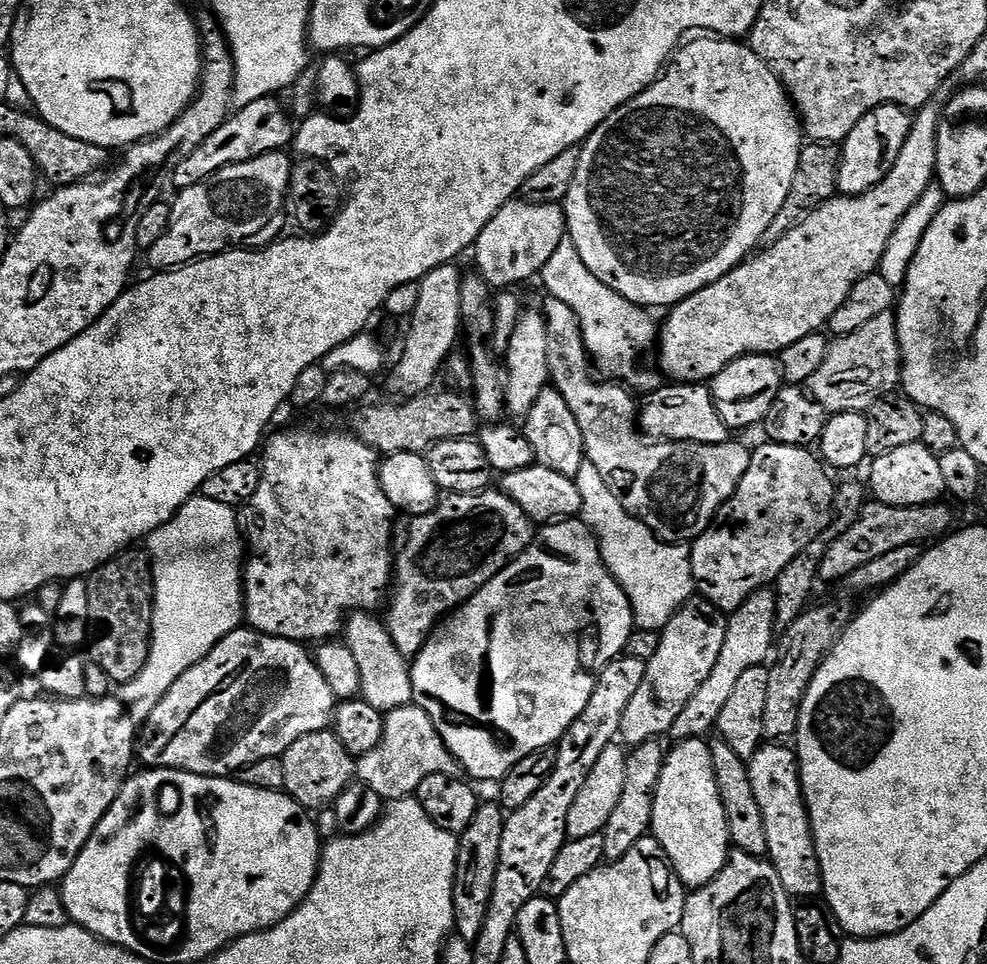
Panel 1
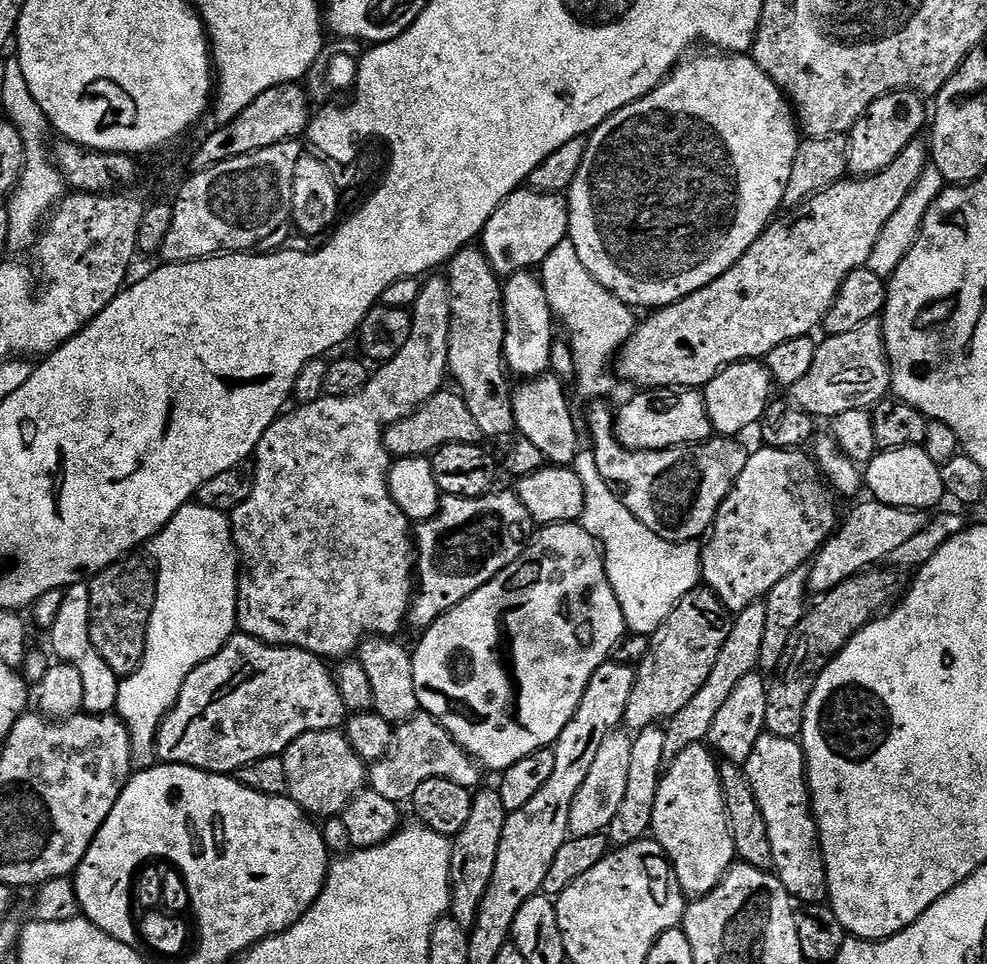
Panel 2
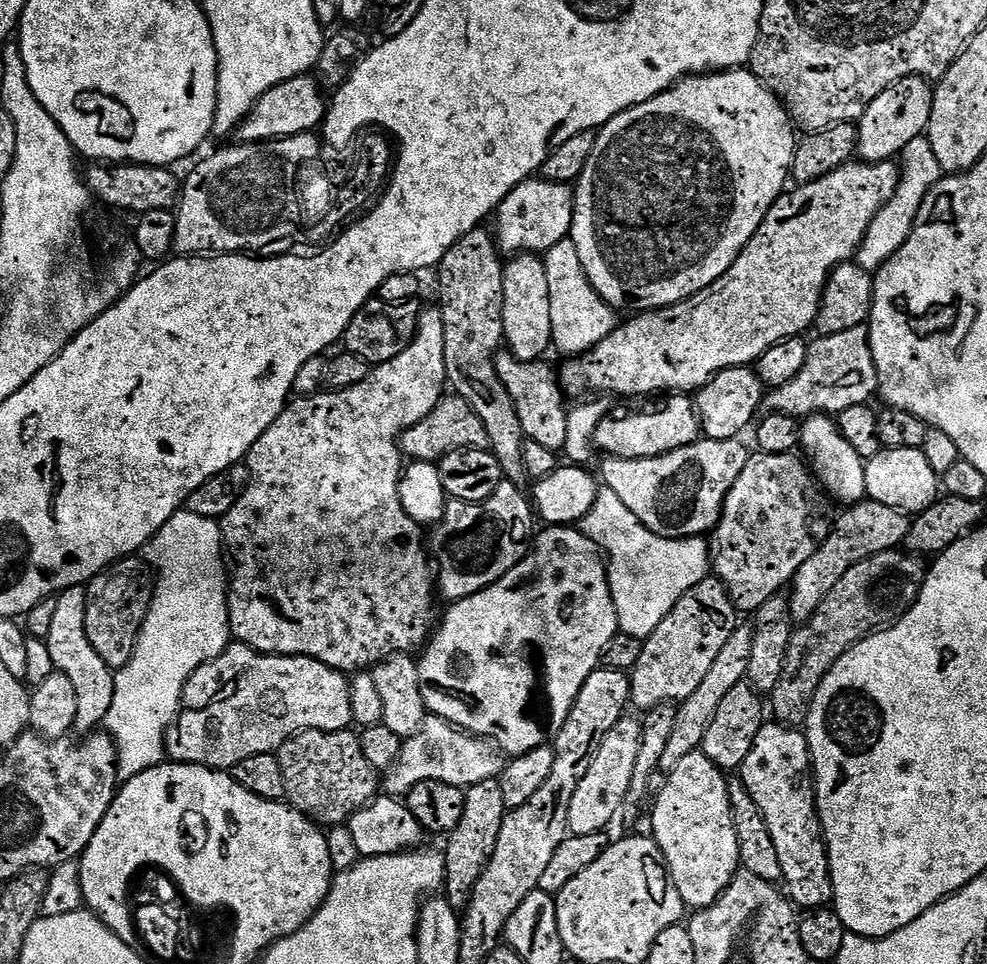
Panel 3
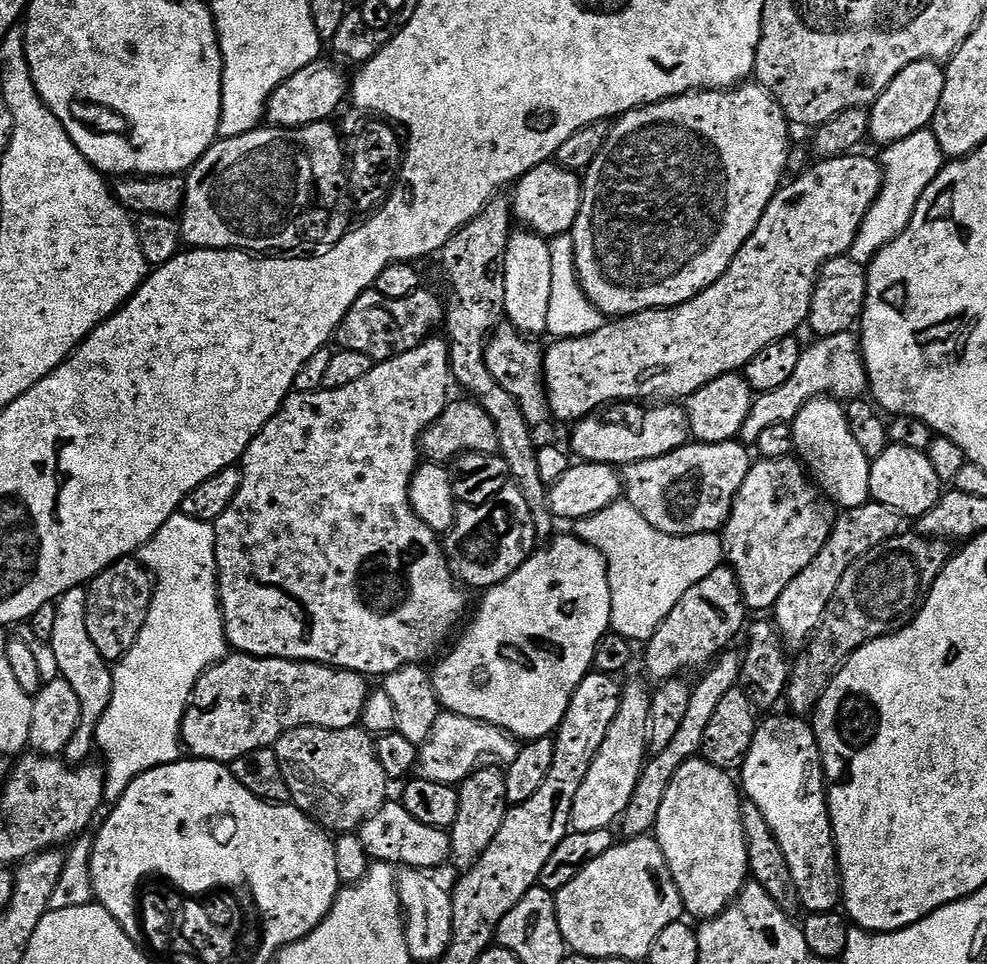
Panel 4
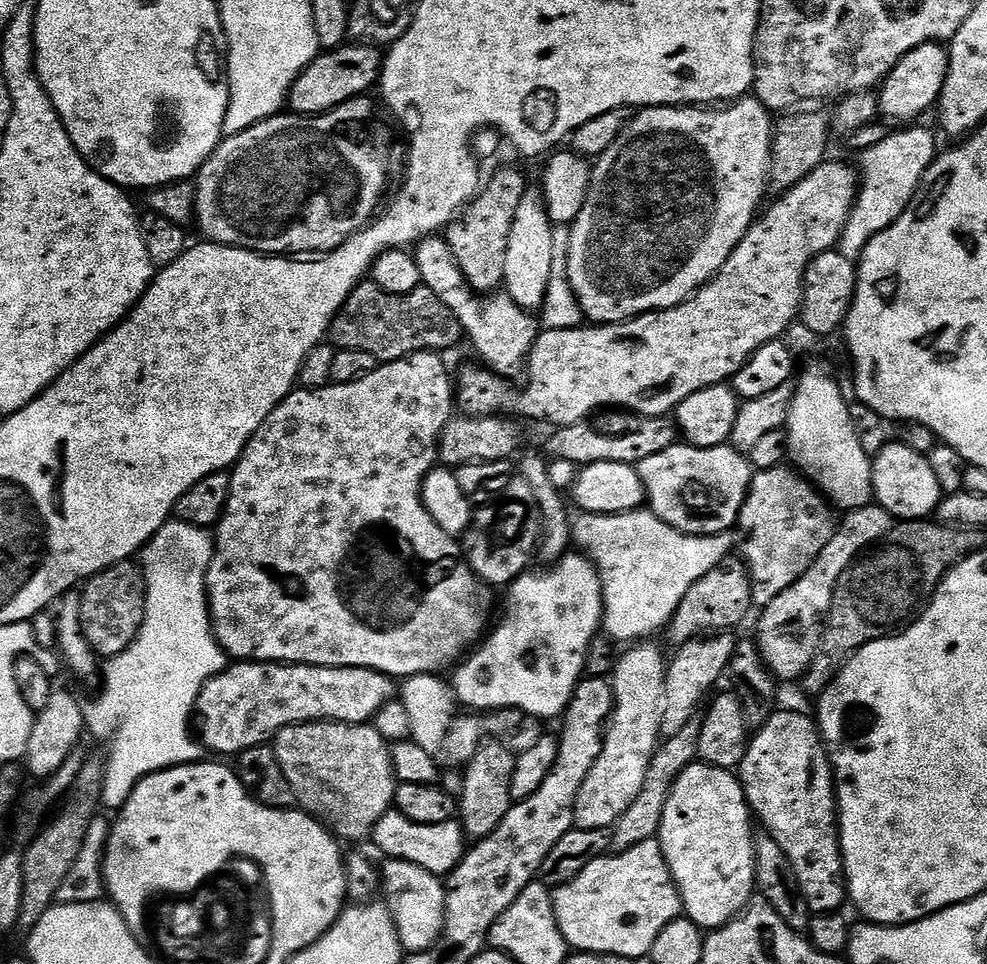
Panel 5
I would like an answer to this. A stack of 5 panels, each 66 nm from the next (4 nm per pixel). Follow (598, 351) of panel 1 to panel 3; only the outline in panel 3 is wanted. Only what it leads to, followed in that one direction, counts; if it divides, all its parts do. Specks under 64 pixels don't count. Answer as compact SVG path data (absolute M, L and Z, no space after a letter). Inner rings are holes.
M572 239L558 242L558 246L543 253L542 259L550 285L550 326L555 351L565 352L563 355L568 358L591 352L618 327L617 309L607 304L598 290L590 286Z

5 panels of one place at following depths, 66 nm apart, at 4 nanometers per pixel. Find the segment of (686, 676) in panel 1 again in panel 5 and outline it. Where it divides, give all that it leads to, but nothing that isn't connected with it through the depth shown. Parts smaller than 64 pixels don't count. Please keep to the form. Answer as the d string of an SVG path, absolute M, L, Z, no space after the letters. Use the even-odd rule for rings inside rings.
M735 555L727 556L718 562L718 566L714 566L714 570L710 570L710 574L702 574L702 578L686 590L678 610L672 616L672 623L667 625L668 640L673 646L679 646L697 638L736 630L732 628L738 627L753 608L752 579L748 566Z

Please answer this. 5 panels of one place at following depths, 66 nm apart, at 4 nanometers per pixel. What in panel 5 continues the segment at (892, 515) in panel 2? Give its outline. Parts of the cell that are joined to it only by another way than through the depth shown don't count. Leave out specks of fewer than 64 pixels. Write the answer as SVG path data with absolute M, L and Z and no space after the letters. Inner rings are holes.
M875 502L867 504L865 508L851 509L845 516L848 517L845 520L843 517L837 523L834 538L830 538L826 550L818 554L814 566L810 566L810 570L806 570L806 574L802 574L802 578L798 578L794 586L778 594L774 602L763 605L758 647L777 681L799 681L807 672L820 648L820 631L828 613L832 611L834 590L842 574L861 552L878 543L894 526L894 517Z

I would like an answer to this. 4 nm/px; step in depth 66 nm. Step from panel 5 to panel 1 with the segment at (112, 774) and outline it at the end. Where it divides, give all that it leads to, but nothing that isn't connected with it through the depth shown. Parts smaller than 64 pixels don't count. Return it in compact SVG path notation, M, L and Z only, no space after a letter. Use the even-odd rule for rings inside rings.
M197 494L178 509L170 522L149 534L146 537L147 544L146 552L153 566L152 583L155 586L152 649L146 658L146 666L142 666L142 674L123 685L118 692L119 699L123 700L133 720L137 722L147 721L154 706L162 702L170 686L174 686L174 682L178 682L178 678L182 678L190 666L202 662L202 658L210 654L210 650L214 650L222 638L241 627L245 619L242 561L246 556L246 548L242 543L242 524L237 509Z

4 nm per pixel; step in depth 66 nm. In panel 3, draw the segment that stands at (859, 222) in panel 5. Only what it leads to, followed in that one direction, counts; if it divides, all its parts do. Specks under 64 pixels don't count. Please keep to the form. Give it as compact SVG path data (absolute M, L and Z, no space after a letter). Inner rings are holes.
M927 135L914 138L914 142L904 148L902 160L906 167L903 169L898 190L876 216L876 221L870 226L854 257L855 263L860 264L862 270L873 274L879 272L894 253L902 250L906 238L910 238L910 230L918 218L918 210L922 210L922 202L926 202L926 194L930 194L930 190L942 178L938 158L934 158L934 146L930 146Z

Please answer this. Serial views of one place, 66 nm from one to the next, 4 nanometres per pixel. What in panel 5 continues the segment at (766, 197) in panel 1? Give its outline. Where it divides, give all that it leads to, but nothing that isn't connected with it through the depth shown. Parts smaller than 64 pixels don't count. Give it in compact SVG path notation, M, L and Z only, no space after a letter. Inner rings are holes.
M749 94L733 103L731 106L665 106L662 108L646 108L637 111L635 115L629 119L627 126L623 132L614 142L614 146L610 146L610 150L606 150L595 161L592 170L592 181L588 184L588 197L582 206L582 210L578 214L576 221L570 226L570 235L568 238L568 281L576 295L576 301L580 303L581 313L585 317L588 316L593 325L598 324L621 324L623 320L633 320L635 316L641 316L647 312L660 312L664 308L673 308L678 306L681 302L688 299L693 292L700 291L717 272L724 263L730 258L730 254L738 246L738 242L742 242L744 235L748 233L748 229L752 227L754 221L757 219L758 213L761 211L760 199L764 196L764 188L766 192L766 185L769 183L768 169L772 162L772 133L774 131L774 116L769 112L767 106L762 101L757 100L755 95Z

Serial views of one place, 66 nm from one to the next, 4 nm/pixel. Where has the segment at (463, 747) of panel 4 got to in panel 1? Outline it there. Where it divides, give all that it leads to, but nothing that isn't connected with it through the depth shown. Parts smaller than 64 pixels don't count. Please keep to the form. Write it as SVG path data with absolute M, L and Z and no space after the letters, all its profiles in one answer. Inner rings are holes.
M415 704L399 707L385 715L382 742L357 759L357 779L368 786L381 800L409 799L430 774L446 774L448 777L460 776L462 769L448 747L442 742L441 735L433 726L429 715Z

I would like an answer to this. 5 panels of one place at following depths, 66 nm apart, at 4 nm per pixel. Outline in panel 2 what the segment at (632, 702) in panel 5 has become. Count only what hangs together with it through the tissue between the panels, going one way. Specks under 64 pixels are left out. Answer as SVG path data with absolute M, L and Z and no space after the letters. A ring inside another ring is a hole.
M624 730L611 732L602 742L590 775L582 782L578 794L574 794L574 806L570 806L568 831L572 836L599 836L608 829L610 822L614 822L614 814L618 814L618 806L626 794L631 745L632 736Z

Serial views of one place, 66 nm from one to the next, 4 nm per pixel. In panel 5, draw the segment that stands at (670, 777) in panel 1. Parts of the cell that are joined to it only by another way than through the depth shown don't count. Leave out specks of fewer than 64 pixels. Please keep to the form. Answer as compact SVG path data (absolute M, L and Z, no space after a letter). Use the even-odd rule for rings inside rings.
M697 762L680 773L668 796L658 833L660 849L672 871L672 880L680 892L682 912L702 930L720 928L735 920L754 899L756 887L756 846L754 843L754 816L744 796L744 786L737 773L727 768L715 768Z

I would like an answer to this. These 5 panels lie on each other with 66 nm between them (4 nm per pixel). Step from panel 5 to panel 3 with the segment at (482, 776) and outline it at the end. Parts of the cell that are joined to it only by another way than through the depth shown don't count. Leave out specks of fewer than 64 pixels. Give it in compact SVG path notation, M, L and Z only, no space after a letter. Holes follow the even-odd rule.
M499 779L478 782L466 789L464 797L466 806L462 809L462 819L452 832L447 833L448 849L443 849L444 887L443 895L450 907L463 910L467 908L474 894L474 886L478 886L478 878L490 866L490 858L494 858L494 846L498 846L498 834L502 834L502 822L508 817L509 809L506 798L502 798Z

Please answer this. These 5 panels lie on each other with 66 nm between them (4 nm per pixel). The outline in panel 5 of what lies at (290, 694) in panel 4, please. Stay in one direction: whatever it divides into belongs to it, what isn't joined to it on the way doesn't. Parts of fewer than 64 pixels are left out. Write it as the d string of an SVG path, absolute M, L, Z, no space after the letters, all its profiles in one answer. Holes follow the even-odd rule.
M236 662L231 666L219 672L214 678L210 678L210 682L206 682L206 686L200 691L200 697L196 703L196 711L194 713L194 724L198 730L198 740L205 749L210 753L221 752L229 758L235 757L246 748L253 748L259 744L268 744L286 726L294 726L295 724L310 724L314 720L335 720L337 724L367 724L375 721L376 715L382 710L382 706L386 706L397 695L398 684L393 677L385 676L383 672L376 672L372 668L319 668L313 664L277 664L275 662Z

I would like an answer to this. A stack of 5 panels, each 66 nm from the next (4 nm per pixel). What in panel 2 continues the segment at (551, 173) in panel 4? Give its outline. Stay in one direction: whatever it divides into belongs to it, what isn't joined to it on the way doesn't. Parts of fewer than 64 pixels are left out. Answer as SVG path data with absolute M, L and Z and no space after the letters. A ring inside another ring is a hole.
M524 186L511 192L494 210L482 233L482 247L490 266L501 278L516 272L535 269L558 246L568 239L568 202L563 195L534 192Z

